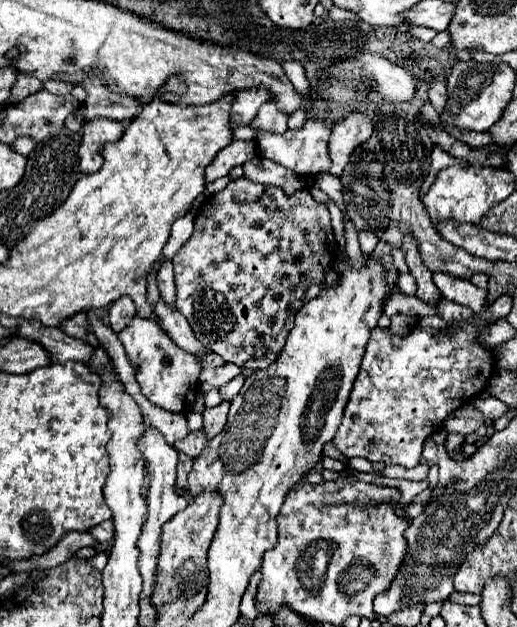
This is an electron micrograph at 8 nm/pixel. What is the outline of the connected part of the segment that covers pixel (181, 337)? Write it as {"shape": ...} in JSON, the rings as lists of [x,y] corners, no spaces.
{"shape":[[[159,298],[159,302],[155,304],[155,314],[157,314],[159,320],[161,320],[161,328],[167,330],[169,338],[171,338],[179,348],[183,348],[183,350],[187,350],[187,352],[191,352],[191,354],[203,354],[203,352],[207,352],[207,348],[195,338],[195,334],[193,334],[189,322],[185,320],[185,316],[183,316],[175,306],[165,306],[165,302],[161,302],[161,298]]]}

